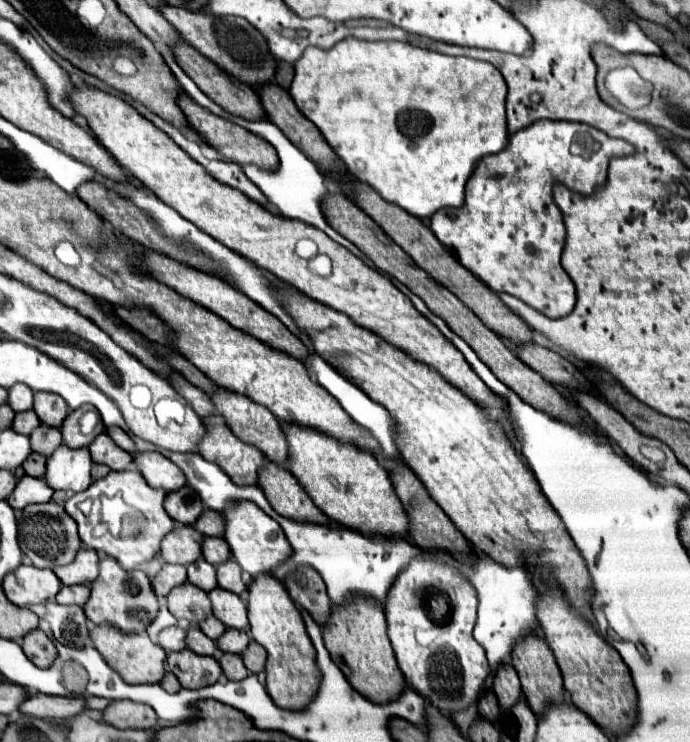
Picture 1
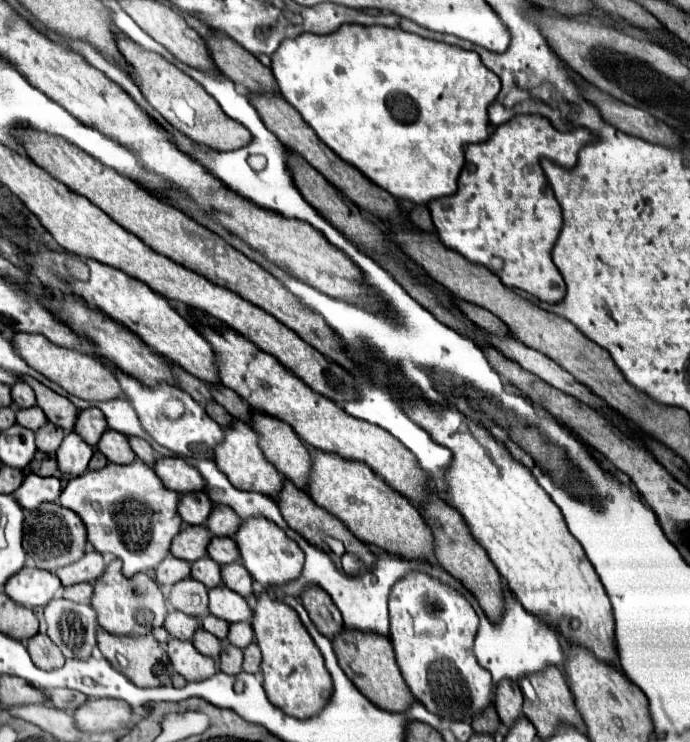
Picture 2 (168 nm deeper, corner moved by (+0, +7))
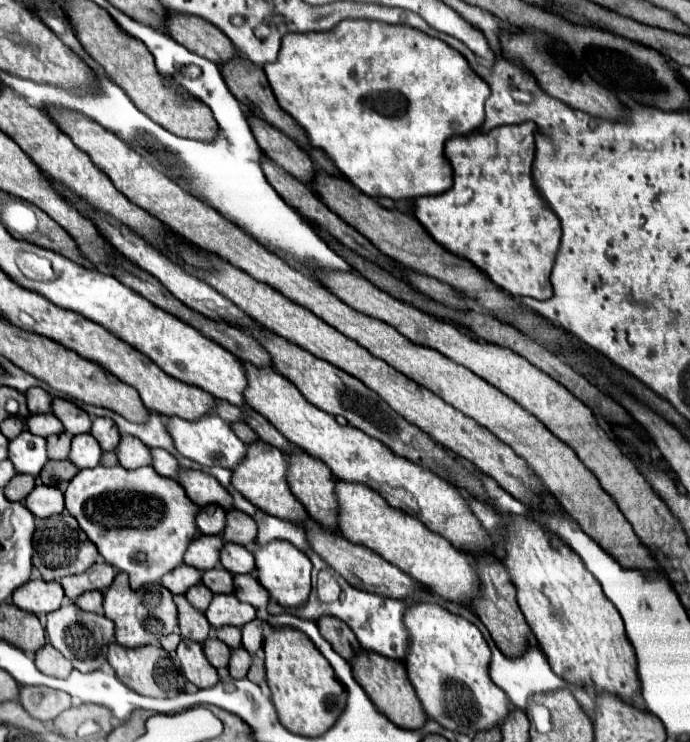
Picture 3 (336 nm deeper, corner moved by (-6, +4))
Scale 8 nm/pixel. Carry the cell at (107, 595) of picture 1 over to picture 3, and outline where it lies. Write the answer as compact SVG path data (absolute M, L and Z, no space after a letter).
M118 573L114 583L104 593L104 615L116 625L116 641L122 647L142 647L150 643L158 643L164 635L174 633L178 629L176 605L172 601L172 593L164 587L156 589L140 589L132 591L128 585L128 575Z

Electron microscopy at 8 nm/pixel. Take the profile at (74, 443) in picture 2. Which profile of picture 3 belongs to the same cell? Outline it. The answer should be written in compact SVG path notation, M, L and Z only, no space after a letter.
M74 435L72 439L72 451L70 451L70 461L76 463L78 469L86 469L86 467L96 467L100 463L102 457L102 449L98 445L98 441L90 435Z

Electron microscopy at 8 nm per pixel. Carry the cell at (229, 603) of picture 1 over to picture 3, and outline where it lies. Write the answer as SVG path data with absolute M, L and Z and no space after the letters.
M214 595L210 607L206 609L206 619L214 629L224 625L242 627L256 619L256 609L248 603L240 603L234 595Z

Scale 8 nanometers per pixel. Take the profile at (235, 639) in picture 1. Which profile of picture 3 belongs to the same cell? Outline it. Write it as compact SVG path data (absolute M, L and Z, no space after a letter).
M254 619L252 623L242 627L242 645L246 651L256 653L262 647L262 621Z

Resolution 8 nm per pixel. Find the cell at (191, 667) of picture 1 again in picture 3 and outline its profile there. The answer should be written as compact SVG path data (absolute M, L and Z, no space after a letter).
M182 639L176 653L178 653L178 659L180 659L182 673L198 689L208 689L218 681L218 673L208 663L208 659L204 657L204 651L202 651L200 643L190 641L190 639Z

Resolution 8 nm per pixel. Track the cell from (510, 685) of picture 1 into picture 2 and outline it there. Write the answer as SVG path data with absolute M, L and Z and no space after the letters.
M500 680L498 682L494 704L496 704L500 720L506 726L512 726L514 720L522 716L522 702L524 702L522 690L514 680Z

